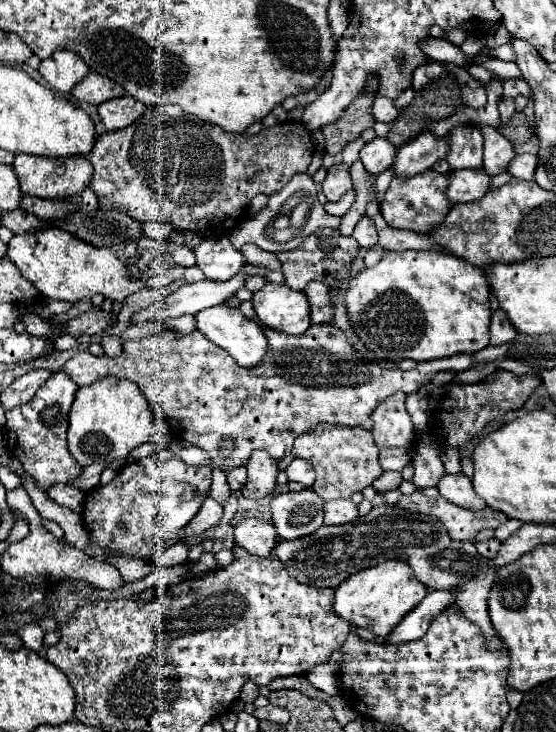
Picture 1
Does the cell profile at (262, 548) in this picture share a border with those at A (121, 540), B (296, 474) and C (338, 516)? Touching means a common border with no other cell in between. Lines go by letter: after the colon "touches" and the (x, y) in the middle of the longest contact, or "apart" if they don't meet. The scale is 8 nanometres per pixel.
A: apart
B: apart
C: apart

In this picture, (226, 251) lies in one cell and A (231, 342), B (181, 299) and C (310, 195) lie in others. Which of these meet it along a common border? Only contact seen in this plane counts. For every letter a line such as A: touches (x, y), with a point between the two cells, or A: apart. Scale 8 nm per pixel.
A: apart
B: touches (221, 280)
C: touches (231, 243)

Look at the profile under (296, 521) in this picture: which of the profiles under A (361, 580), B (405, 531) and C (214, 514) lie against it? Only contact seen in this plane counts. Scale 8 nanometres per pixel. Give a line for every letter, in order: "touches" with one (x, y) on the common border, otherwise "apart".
A: apart
B: touches (300, 536)
C: apart

